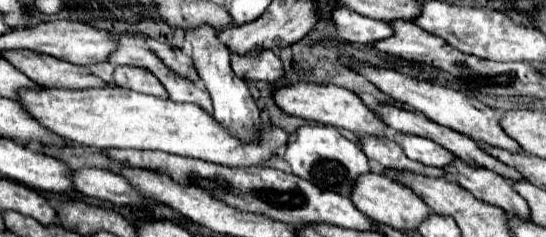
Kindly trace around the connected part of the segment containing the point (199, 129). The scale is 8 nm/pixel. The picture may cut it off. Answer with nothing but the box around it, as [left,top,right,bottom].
[17,85,287,167]

